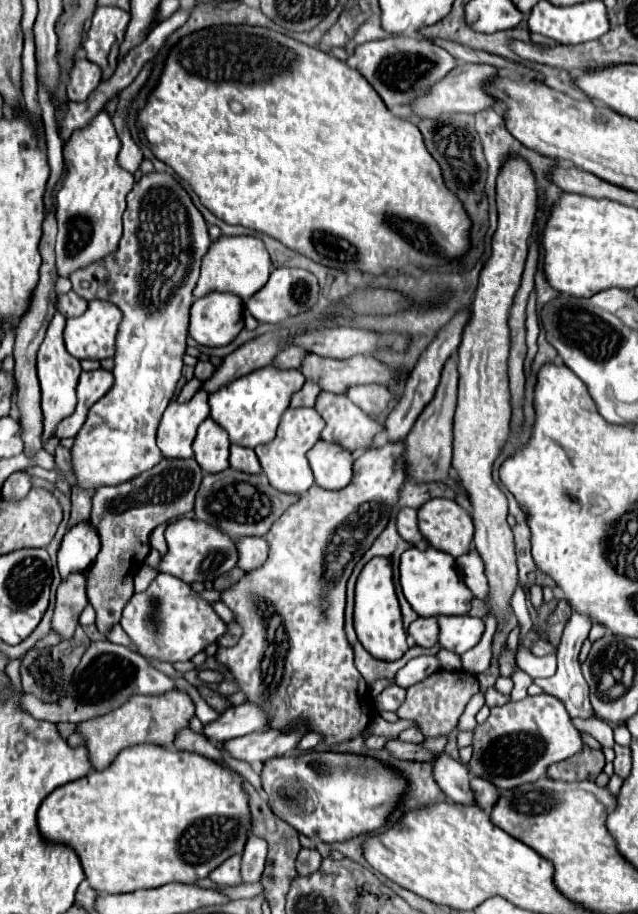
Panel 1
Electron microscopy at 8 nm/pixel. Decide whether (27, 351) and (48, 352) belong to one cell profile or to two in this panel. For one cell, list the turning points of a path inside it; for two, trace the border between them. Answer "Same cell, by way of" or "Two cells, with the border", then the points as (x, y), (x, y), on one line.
Two cells, with the border (43, 432), (43, 410), (41, 409), (40, 383), (36, 372), (36, 358), (39, 347), (45, 338), (47, 327), (56, 312)

